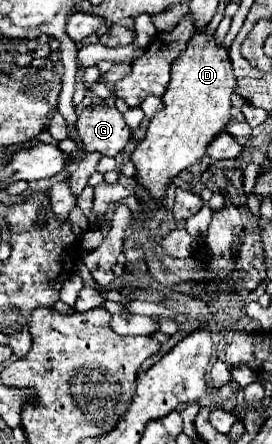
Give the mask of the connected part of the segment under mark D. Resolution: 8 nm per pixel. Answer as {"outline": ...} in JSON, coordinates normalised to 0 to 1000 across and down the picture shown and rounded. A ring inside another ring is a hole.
{"outline":[[[757,70],[721,74],[691,92],[676,124],[632,146],[625,191],[596,214],[603,245],[551,268],[537,309],[478,354],[500,376],[493,403],[559,439],[559,448],[603,448],[632,403],[728,367],[757,349],[779,313],[824,295],[846,273],[846,218],[860,196],[868,178],[838,115],[816,101],[794,101],[787,88],[765,97]]]}

